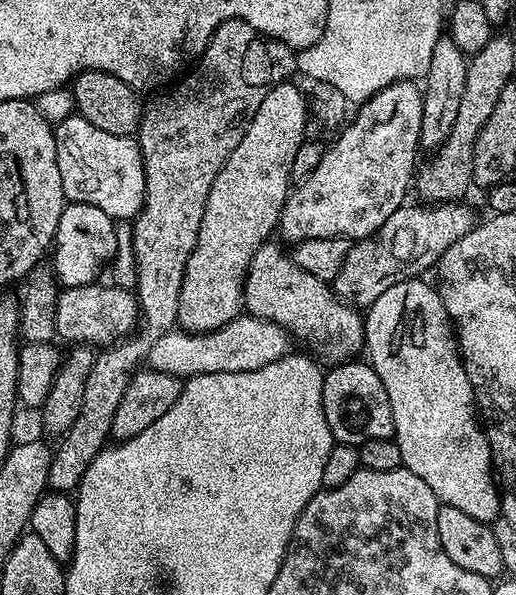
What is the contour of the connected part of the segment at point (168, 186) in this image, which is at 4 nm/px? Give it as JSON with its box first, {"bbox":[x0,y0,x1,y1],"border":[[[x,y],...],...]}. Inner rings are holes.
{"bbox":[47,17,296,494],"border":[[[234,17],[232,21],[221,23],[217,31],[213,31],[205,51],[194,62],[184,81],[176,80],[170,88],[163,91],[168,93],[160,92],[155,95],[160,97],[148,100],[144,104],[137,140],[145,167],[145,203],[143,212],[134,217],[130,226],[135,252],[133,292],[139,302],[140,312],[138,326],[130,336],[96,352],[93,371],[89,371],[85,379],[81,411],[77,419],[73,419],[73,427],[69,427],[69,431],[65,431],[58,438],[59,446],[54,446],[51,455],[47,483],[54,492],[70,494],[78,490],[79,481],[85,475],[89,463],[93,463],[93,459],[97,459],[99,452],[108,444],[113,414],[117,411],[117,403],[121,403],[121,395],[125,395],[125,387],[129,387],[131,376],[144,364],[149,347],[153,347],[153,343],[157,343],[161,335],[176,328],[183,273],[197,243],[213,179],[217,179],[221,167],[229,159],[229,155],[233,155],[237,143],[241,143],[257,107],[261,107],[261,99],[269,95],[273,86],[290,78],[290,73],[294,74],[296,69],[296,50],[277,39],[266,37],[261,31],[249,27],[249,23]]]}

